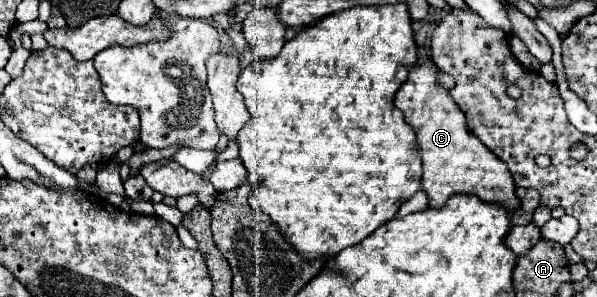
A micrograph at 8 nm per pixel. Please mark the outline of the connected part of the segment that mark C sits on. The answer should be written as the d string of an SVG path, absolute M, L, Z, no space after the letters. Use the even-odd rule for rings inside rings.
M431 59L409 67L409 77L395 93L395 107L403 111L405 123L417 133L423 157L421 189L429 195L429 205L441 207L455 193L473 193L487 203L499 203L507 211L517 209L515 183L501 159L493 155L467 127L465 113L437 79L437 67Z

